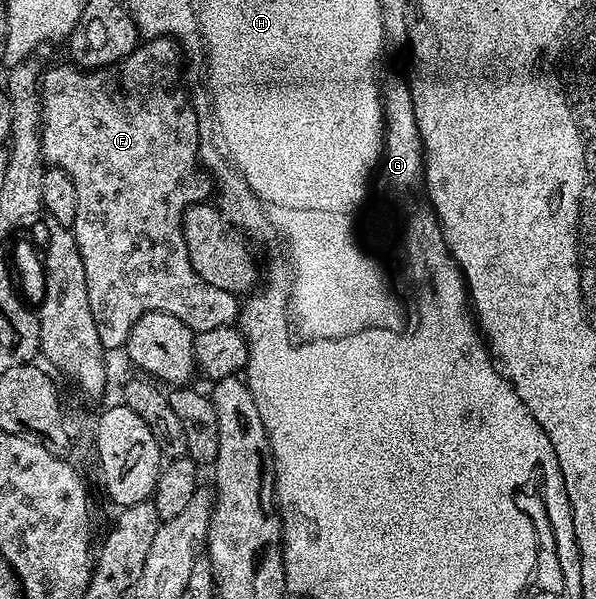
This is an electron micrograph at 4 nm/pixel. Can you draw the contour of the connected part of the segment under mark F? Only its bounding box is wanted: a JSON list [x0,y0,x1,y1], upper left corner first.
[39,36,239,350]

